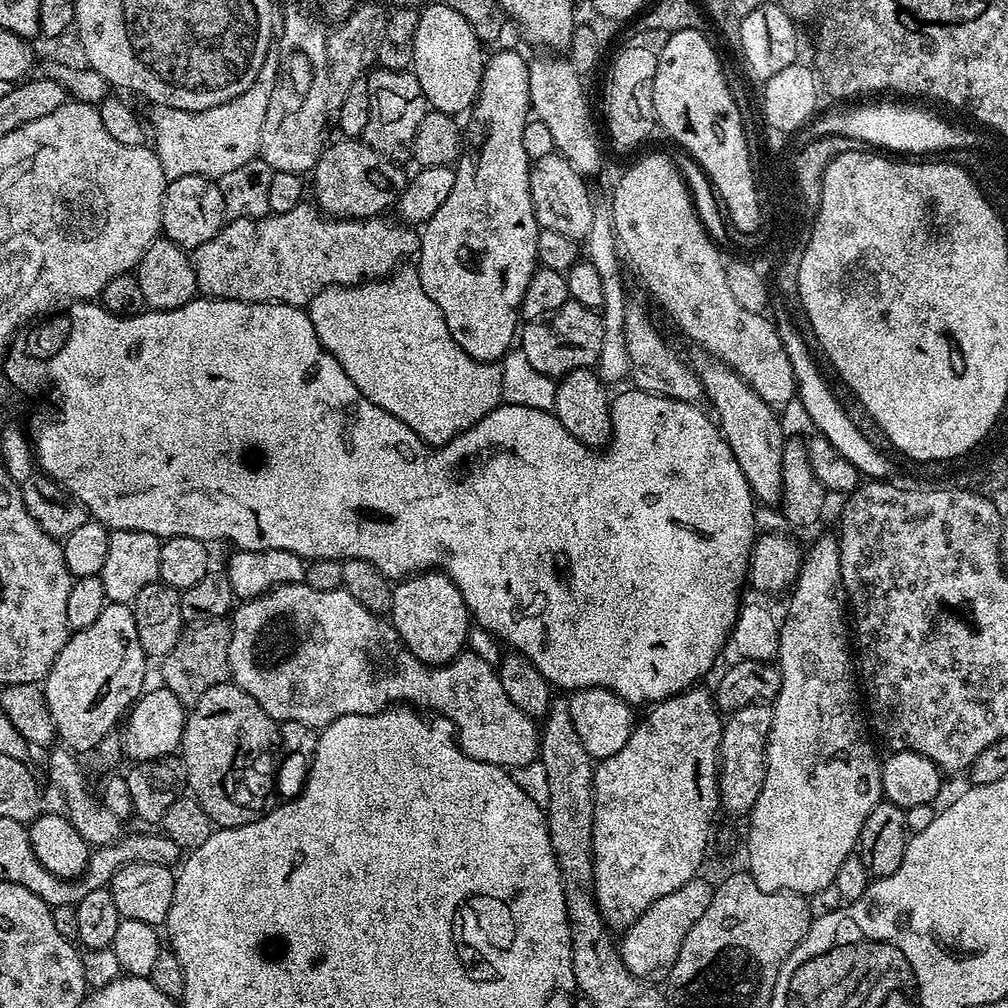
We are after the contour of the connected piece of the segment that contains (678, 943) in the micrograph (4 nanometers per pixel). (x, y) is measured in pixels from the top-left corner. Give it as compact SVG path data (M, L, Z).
M694 878L686 882L686 886L678 886L674 894L658 898L629 928L623 929L621 936L624 937L619 937L618 951L630 974L649 982L667 981L678 958L678 950L682 950L686 934L690 934L690 926L694 926L694 922L706 914L706 906L710 906L713 885L700 879Z

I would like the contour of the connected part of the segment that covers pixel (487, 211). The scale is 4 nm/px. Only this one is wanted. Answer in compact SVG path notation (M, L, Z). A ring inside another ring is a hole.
M498 52L485 61L481 94L476 97L472 106L469 122L464 130L464 141L460 158L455 165L454 187L441 209L424 225L421 231L420 247L417 248L416 269L419 282L426 294L446 318L447 329L458 346L475 360L484 363L495 363L503 359L511 349L518 334L523 298L533 274L538 269L537 246L541 227L533 210L530 194L529 174L532 161L527 156L524 146L520 144L518 126L524 125L522 114L524 102L529 102L529 88L524 88L524 76L514 78L518 92L512 98L498 98L500 90L508 86L508 74L500 66L522 66L526 58L521 53Z

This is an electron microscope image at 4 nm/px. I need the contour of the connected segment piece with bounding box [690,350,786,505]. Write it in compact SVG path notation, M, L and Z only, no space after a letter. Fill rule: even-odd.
M703 350L697 353L696 357L691 357L690 363L696 369L696 376L704 387L706 400L716 410L714 419L719 432L724 436L726 448L734 454L738 466L742 466L742 474L746 474L746 482L753 497L761 505L779 505L784 494L782 454L786 433L776 417L779 416L777 409L762 402L758 393L729 364L716 360Z

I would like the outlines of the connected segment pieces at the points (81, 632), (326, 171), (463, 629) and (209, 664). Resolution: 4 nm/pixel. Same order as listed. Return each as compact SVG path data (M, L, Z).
M105 604L92 625L73 631L42 681L44 705L50 710L59 743L77 754L95 753L102 738L113 735L112 727L116 723L117 727L144 695L147 663L127 604Z
M340 138L337 144L329 143L323 149L310 176L310 188L316 191L314 203L325 216L338 220L366 220L379 217L388 207L395 205L400 199L400 193L406 190L410 179L409 173L404 173L399 163L393 162L387 156L378 154L369 144L360 138Z
M429 570L417 572L415 576L409 576L397 583L392 590L392 611L390 622L396 628L399 643L414 654L423 664L438 665L448 664L459 658L465 651L464 643L468 640L468 624L470 625L470 613L466 602L462 598L462 590L454 586L454 582L444 572Z
M227 619L211 620L205 624L193 624L185 627L178 638L174 650L160 661L160 676L163 687L178 698L178 702L191 706L210 690L210 686L229 683L230 680L230 634L232 625Z

